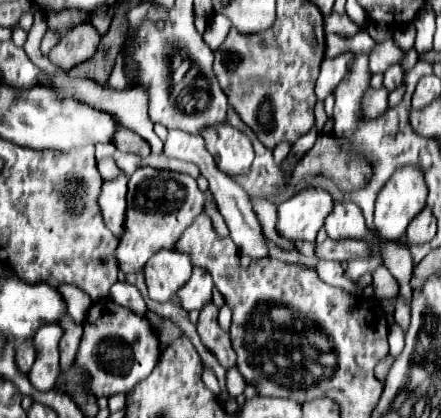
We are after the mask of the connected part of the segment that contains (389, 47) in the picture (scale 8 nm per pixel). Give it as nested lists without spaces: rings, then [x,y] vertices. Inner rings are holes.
[[[387,39],[387,41],[379,43],[373,49],[371,57],[369,57],[369,69],[371,69],[371,73],[373,75],[375,73],[385,73],[387,67],[399,65],[401,59],[403,59],[403,53],[405,51],[395,43],[395,39]]]

